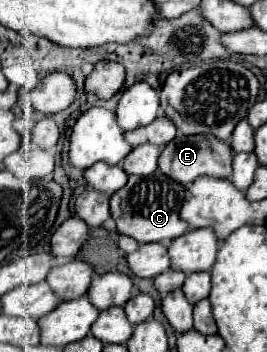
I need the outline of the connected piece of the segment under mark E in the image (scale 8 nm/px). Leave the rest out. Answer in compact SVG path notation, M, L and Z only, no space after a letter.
M178 134L172 142L168 142L158 158L158 168L168 176L174 178L176 182L188 186L192 184L198 176L214 176L214 178L230 178L232 174L232 158L234 152L230 148L230 144L212 138L212 136L186 136L186 134Z

